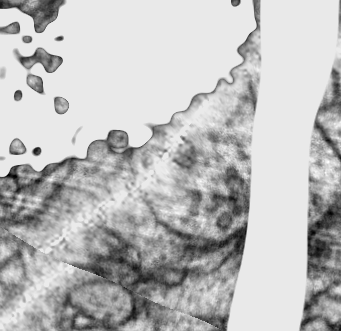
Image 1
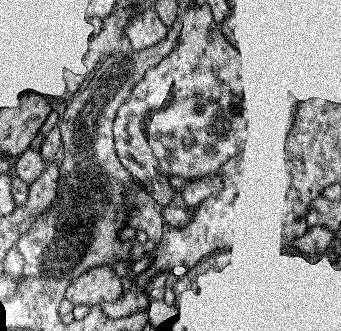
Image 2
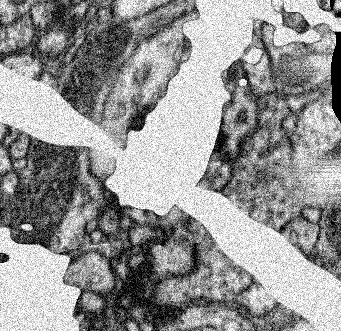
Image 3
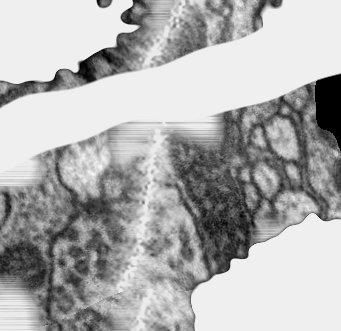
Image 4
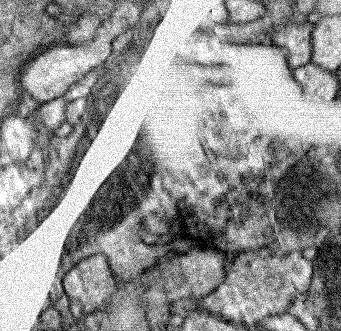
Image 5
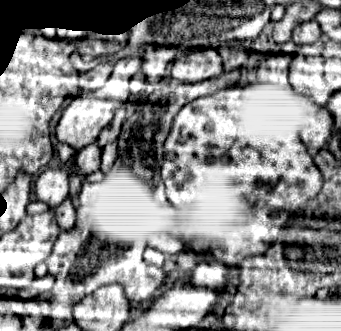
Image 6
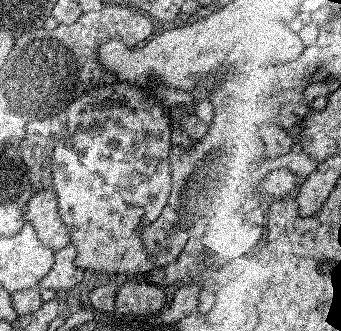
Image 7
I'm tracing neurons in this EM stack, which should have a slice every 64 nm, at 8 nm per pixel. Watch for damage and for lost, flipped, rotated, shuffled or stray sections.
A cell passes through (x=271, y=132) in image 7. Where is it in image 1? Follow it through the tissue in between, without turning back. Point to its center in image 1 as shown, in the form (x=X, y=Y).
(x=8, y=188)

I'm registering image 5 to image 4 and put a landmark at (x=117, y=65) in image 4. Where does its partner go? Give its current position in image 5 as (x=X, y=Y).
(x=116, y=275)

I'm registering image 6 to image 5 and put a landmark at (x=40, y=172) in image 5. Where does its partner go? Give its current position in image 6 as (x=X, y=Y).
(x=70, y=217)

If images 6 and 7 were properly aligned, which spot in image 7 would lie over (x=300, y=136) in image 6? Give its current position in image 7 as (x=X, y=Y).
(x=59, y=204)

